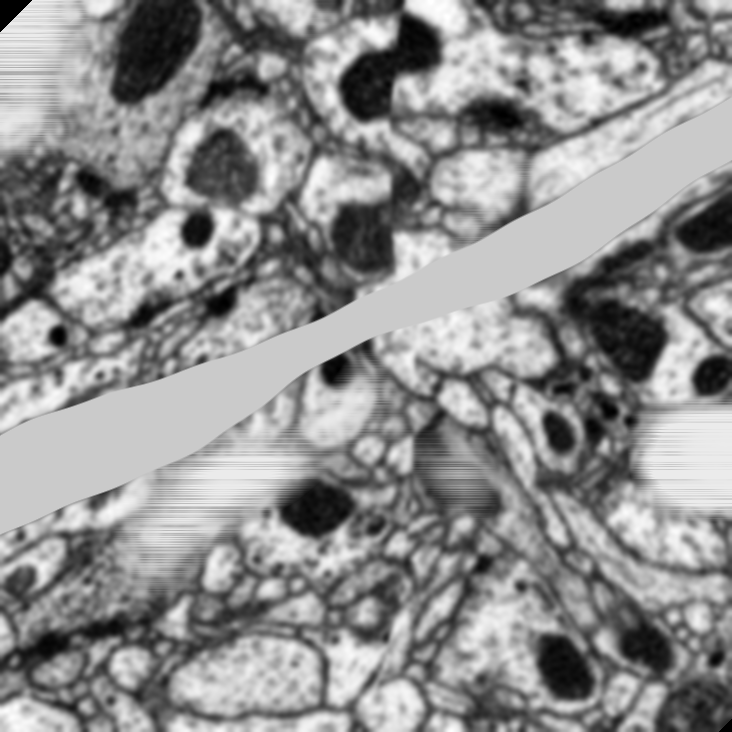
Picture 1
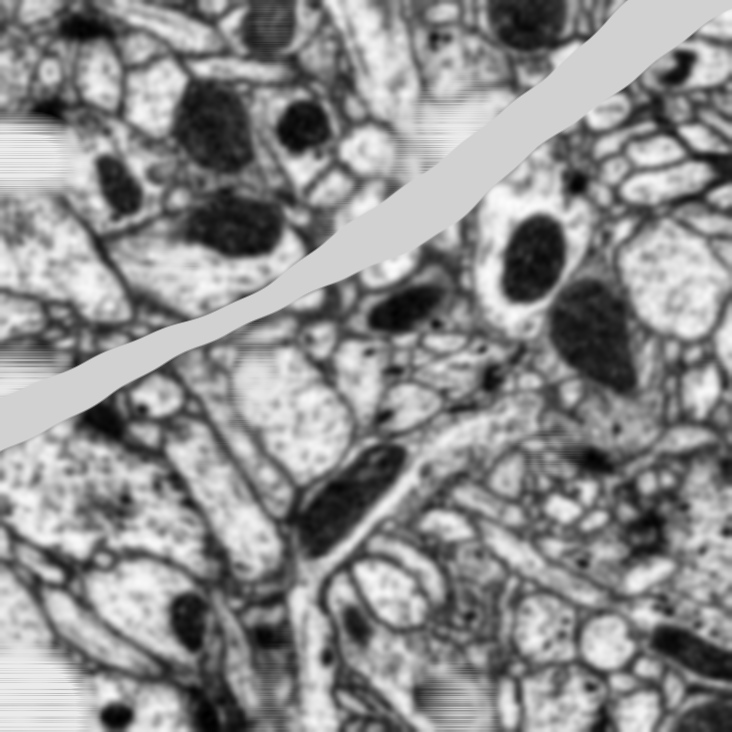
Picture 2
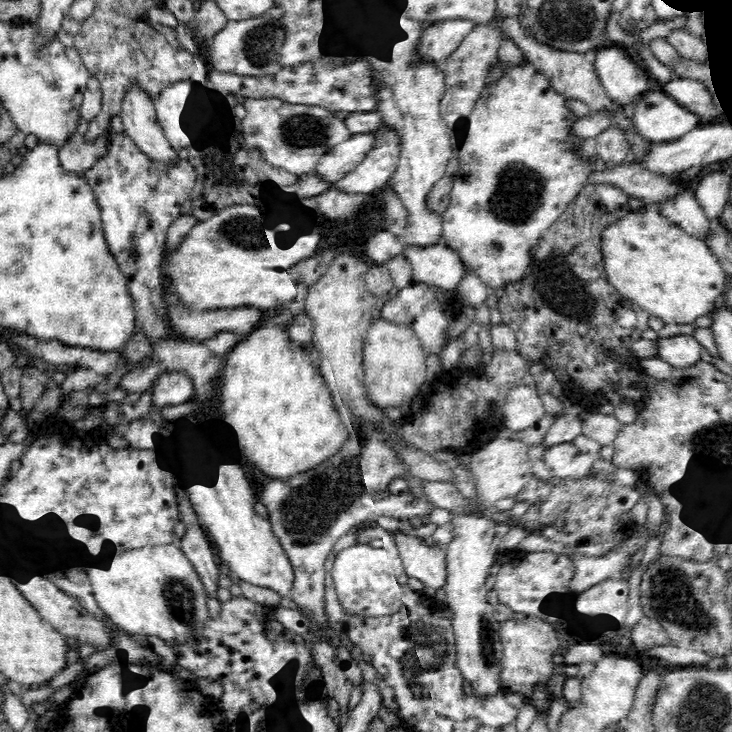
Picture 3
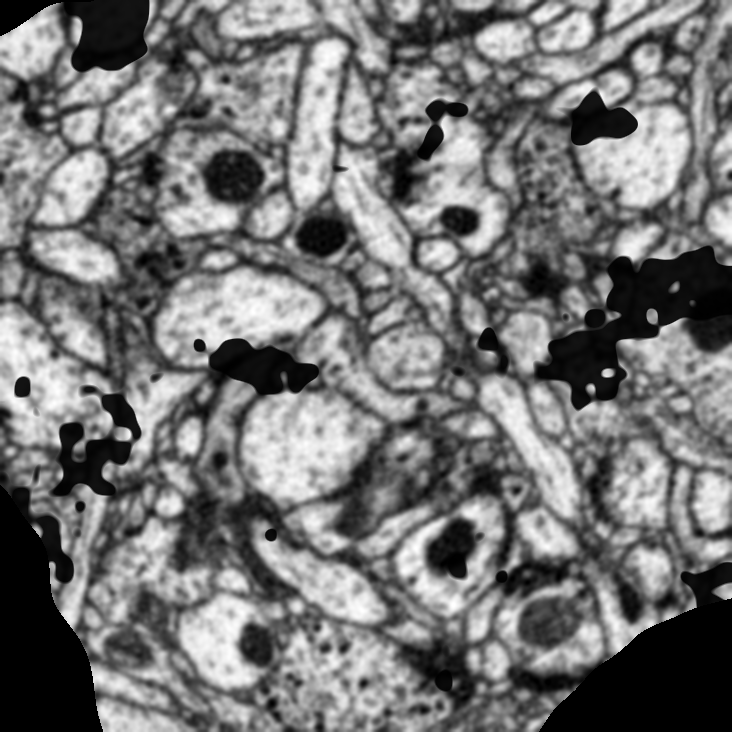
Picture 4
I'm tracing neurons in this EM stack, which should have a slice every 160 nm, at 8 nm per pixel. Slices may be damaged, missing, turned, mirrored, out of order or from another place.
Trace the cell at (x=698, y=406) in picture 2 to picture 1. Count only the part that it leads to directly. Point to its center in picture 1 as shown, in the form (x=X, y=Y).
(x=131, y=665)

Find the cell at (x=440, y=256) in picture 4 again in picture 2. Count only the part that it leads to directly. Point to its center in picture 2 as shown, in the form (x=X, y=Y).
(x=446, y=344)

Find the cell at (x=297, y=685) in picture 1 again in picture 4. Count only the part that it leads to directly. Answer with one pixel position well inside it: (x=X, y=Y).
(x=640, y=157)

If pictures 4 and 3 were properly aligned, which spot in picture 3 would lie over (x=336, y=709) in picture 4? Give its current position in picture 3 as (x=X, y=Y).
(x=234, y=669)

